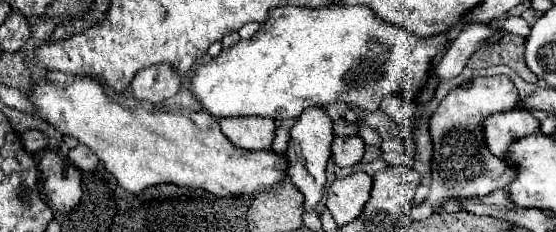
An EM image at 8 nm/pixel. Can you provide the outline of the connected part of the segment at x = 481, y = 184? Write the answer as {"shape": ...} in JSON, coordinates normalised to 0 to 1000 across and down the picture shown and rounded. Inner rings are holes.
{"shape":[[[908,323],[890,332],[854,332],[822,384],[815,384],[793,444],[786,487],[772,522],[772,565],[779,591],[779,694],[782,737],[782,901],[826,849],[876,841],[890,815],[908,815],[926,737],[908,711],[905,685],[883,668],[872,591],[865,573],[865,530],[872,504],[894,478],[926,470],[933,444],[933,401],[926,366]]]}

